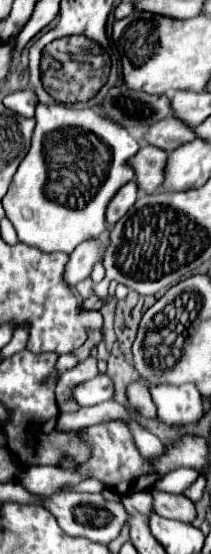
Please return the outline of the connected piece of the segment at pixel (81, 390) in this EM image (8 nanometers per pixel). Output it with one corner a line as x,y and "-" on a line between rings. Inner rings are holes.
98,374
96,378
92,378
88,382
76,384
70,390
70,398
74,398
78,406
94,406
94,404
110,400
112,390
114,390
112,380
108,376
104,376
104,374

